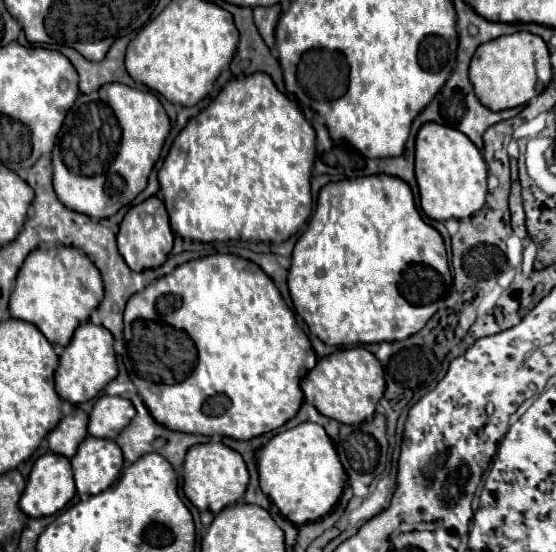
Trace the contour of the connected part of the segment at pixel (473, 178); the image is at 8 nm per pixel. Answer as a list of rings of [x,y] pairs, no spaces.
[[[428,122],[420,128],[420,132],[416,134],[416,180],[420,188],[422,212],[430,220],[438,220],[438,222],[444,222],[450,218],[462,220],[478,212],[486,202],[486,178],[488,178],[486,162],[466,134],[458,132],[456,128],[436,124],[436,122]]]

